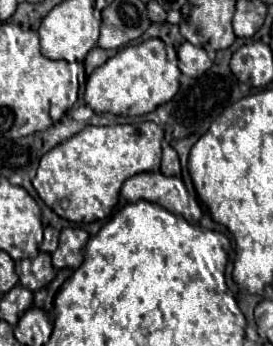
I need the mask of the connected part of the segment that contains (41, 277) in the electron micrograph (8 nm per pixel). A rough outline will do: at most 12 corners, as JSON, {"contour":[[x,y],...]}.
{"contour":[[49,253],[21,261],[21,285],[37,291],[57,269]]}

